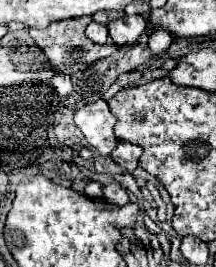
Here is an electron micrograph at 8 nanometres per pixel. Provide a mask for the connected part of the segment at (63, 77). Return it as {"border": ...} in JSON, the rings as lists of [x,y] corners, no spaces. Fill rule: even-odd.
{"border":[[[81,16],[81,18],[69,18],[65,22],[53,22],[43,30],[29,30],[31,38],[37,42],[39,50],[47,56],[47,62],[53,66],[53,70],[59,72],[59,82],[69,82],[71,84],[71,74],[69,72],[81,72],[85,70],[91,62],[103,60],[117,52],[121,46],[117,44],[95,44],[85,36],[85,28],[91,22],[91,16]]]}

